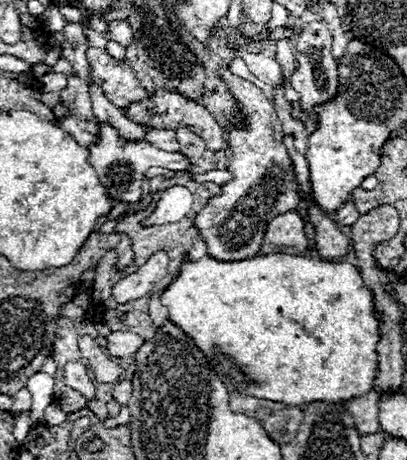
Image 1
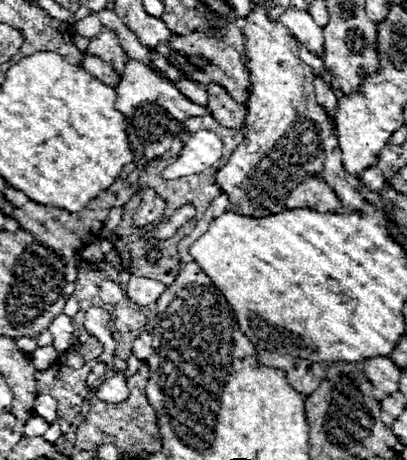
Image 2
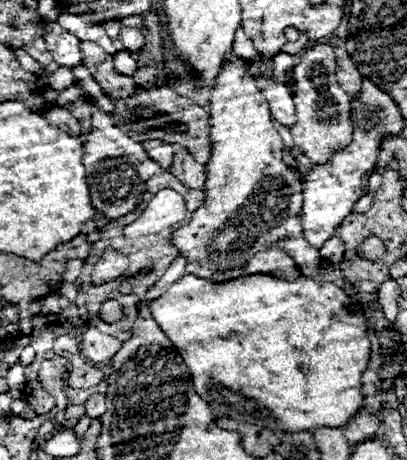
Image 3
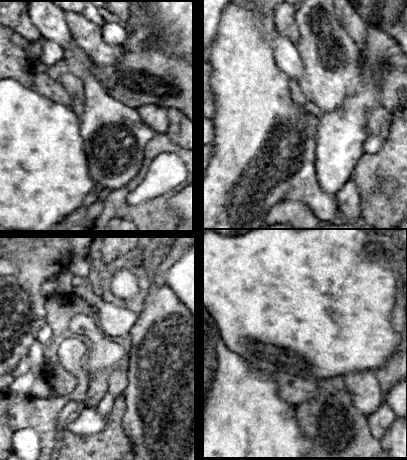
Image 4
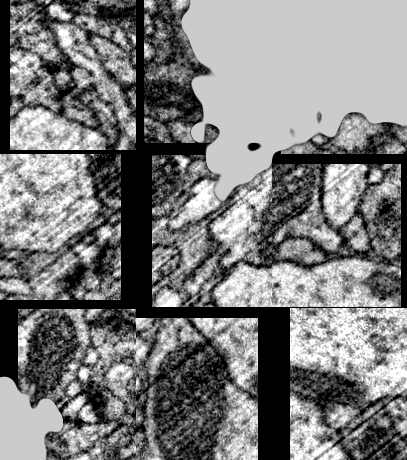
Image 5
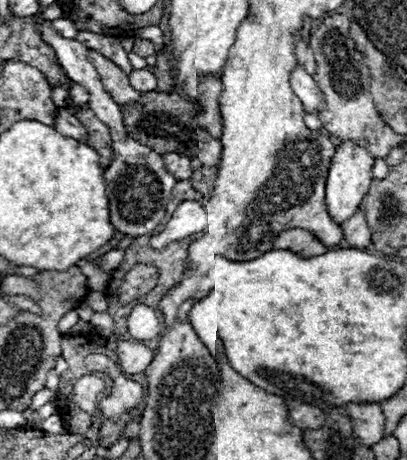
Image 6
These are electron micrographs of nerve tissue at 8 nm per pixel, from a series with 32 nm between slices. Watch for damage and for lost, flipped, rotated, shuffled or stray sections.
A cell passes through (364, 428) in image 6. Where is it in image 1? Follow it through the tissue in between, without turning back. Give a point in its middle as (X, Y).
(366, 409)

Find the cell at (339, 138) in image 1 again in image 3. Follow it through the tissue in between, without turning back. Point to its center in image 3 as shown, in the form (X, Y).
(330, 189)

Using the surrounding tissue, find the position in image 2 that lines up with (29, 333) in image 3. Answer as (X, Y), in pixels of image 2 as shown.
(72, 281)

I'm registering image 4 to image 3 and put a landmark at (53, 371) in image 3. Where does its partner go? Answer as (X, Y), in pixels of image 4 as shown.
(72, 349)

